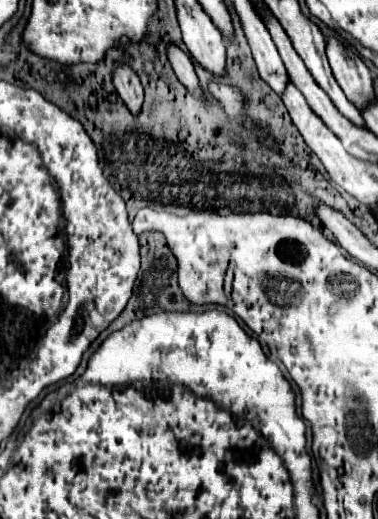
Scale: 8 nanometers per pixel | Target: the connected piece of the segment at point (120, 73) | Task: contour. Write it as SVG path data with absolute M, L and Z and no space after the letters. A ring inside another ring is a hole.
M120 65L114 71L114 87L122 97L124 105L130 109L130 113L138 117L142 113L142 103L144 103L144 93L138 75L128 65Z

